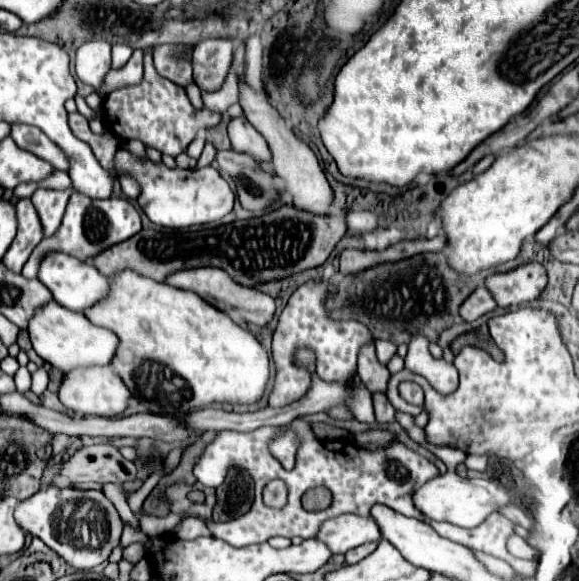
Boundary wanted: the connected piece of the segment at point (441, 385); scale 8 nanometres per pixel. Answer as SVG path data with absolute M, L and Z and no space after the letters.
M415 335L409 343L409 353L405 357L405 369L425 377L443 395L457 389L457 369L445 359L435 359L429 353L429 343L423 335Z

